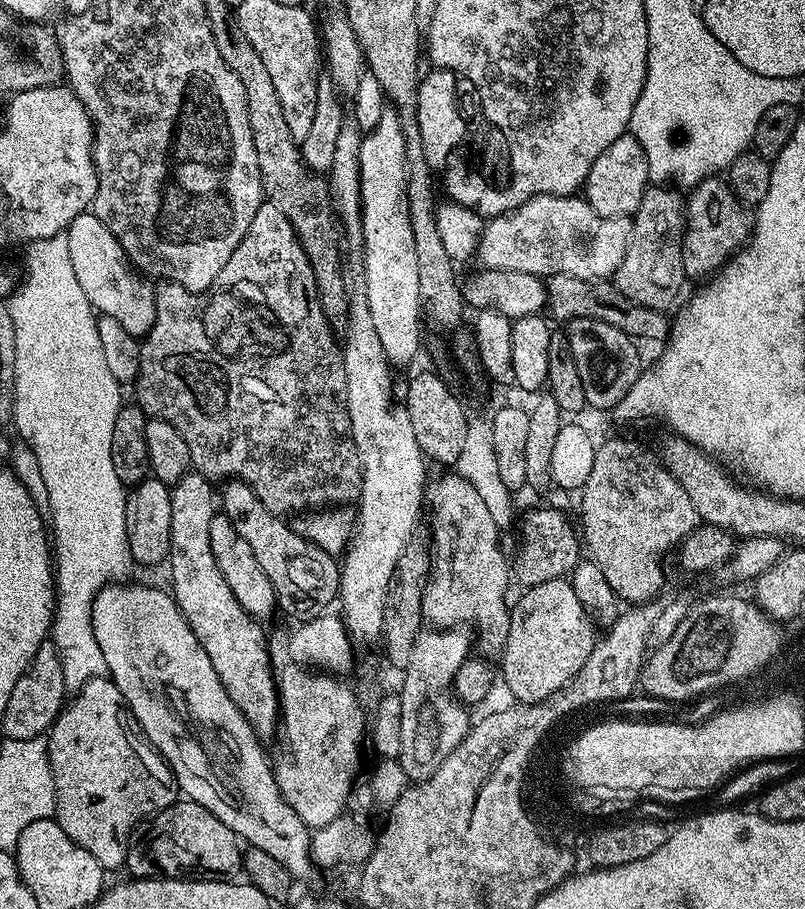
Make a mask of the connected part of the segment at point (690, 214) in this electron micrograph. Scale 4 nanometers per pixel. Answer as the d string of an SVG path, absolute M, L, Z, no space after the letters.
M708 177L689 191L683 236L683 270L687 279L704 280L715 275L744 247L752 233L752 222L746 219L745 212L731 185L719 177Z

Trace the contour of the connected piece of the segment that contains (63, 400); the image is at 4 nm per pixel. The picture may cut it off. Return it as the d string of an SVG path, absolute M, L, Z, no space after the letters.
M67 235L51 236L45 240L33 240L27 245L28 269L22 279L15 285L15 291L7 297L8 313L14 322L16 331L16 349L14 350L14 382L12 383L12 418L11 423L16 424L16 432L28 443L32 456L36 459L36 468L40 471L40 480L44 483L44 492L48 495L48 508L52 511L50 516L50 536L54 541L54 587L56 590L56 610L50 633L50 643L58 650L58 658L62 662L62 678L65 689L79 690L90 678L98 678L108 672L106 658L102 654L102 646L98 646L98 638L94 638L92 625L92 603L94 598L107 588L109 584L124 582L134 569L134 561L130 554L130 546L126 538L126 502L128 492L126 485L118 478L114 470L112 457L112 439L114 438L114 418L118 418L118 410L122 407L120 390L122 384L115 380L106 366L101 339L98 336L98 313L86 298L82 286L78 286L78 278L74 275L74 266L70 266L70 246Z

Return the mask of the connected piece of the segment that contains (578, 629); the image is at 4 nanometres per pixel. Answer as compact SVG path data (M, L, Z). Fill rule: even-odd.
M561 578L533 584L527 589L528 592L520 601L515 601L511 609L512 621L508 637L504 643L502 661L504 660L504 684L513 697L513 701L521 704L537 704L546 698L550 698L558 690L562 690L572 681L574 674L586 666L586 658L594 650L598 639L598 632L592 629L593 617L578 600L578 594L574 594L574 586L571 579Z

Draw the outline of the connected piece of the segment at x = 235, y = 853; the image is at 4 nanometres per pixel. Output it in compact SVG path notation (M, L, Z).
M187 798L176 801L168 808L155 814L133 832L128 844L125 867L135 879L183 879L197 878L206 880L235 881L243 869L243 851L239 840L224 822L218 821L204 806L199 806Z

